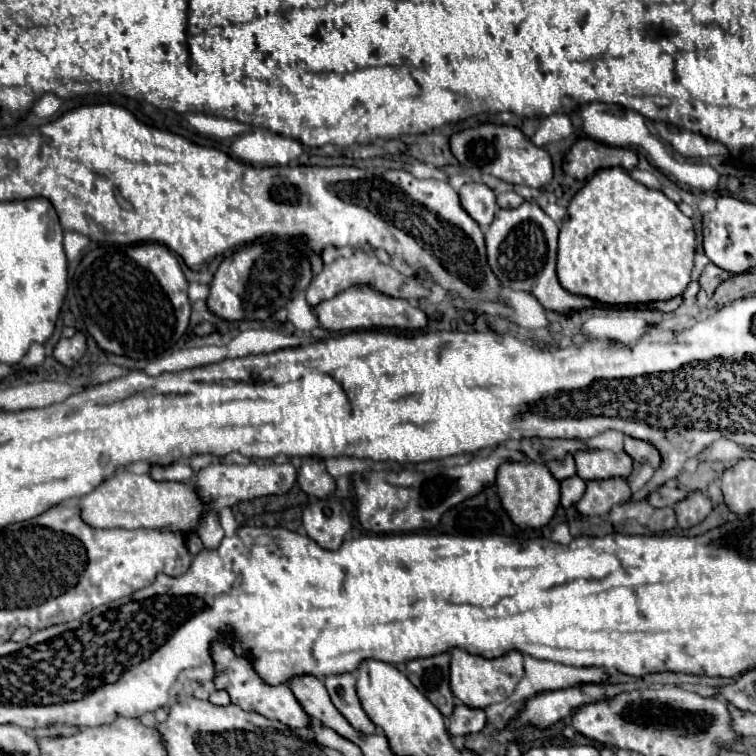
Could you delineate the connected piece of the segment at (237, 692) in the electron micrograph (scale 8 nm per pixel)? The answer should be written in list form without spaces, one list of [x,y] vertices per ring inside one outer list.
[[[212,643],[212,657],[216,663],[216,679],[214,685],[216,689],[224,689],[228,691],[230,699],[234,705],[240,705],[244,711],[254,711],[264,715],[266,719],[278,719],[280,723],[288,725],[290,729],[298,729],[310,723],[310,717],[306,715],[306,711],[302,709],[302,705],[296,701],[296,697],[292,695],[288,685],[266,685],[256,671],[252,669],[250,661],[244,657],[236,657],[232,647],[226,643]]]

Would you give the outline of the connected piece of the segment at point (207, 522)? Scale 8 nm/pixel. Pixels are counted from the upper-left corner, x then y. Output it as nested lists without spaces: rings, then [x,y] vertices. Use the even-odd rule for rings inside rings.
[[[208,513],[208,515],[200,521],[200,525],[198,525],[198,529],[196,529],[196,535],[202,539],[202,543],[204,543],[206,549],[218,547],[220,541],[222,541],[222,537],[224,537],[224,531],[222,531],[222,527],[220,527],[218,515]]]

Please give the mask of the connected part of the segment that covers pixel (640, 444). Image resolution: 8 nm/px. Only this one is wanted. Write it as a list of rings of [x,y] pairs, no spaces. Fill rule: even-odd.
[[[626,437],[624,439],[624,451],[636,461],[636,463],[642,463],[642,465],[650,465],[654,469],[660,467],[660,453],[656,447],[652,447],[650,443],[646,441],[640,441],[640,439],[634,439],[634,437]]]

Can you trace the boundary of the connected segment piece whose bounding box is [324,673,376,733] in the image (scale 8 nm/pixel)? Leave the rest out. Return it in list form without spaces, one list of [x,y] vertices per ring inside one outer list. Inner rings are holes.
[[[352,673],[330,675],[324,679],[324,687],[334,703],[334,707],[348,719],[348,723],[360,733],[374,733],[376,725],[364,713],[360,699],[356,695],[356,679]]]

